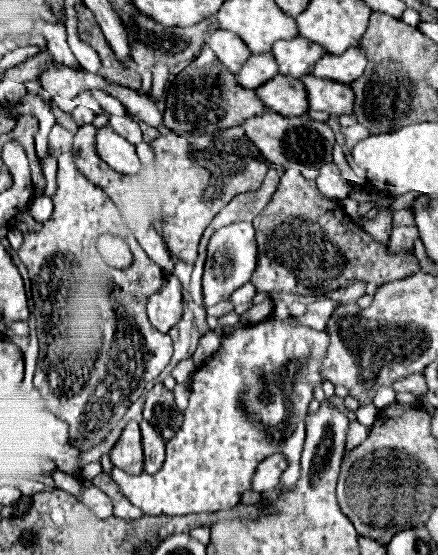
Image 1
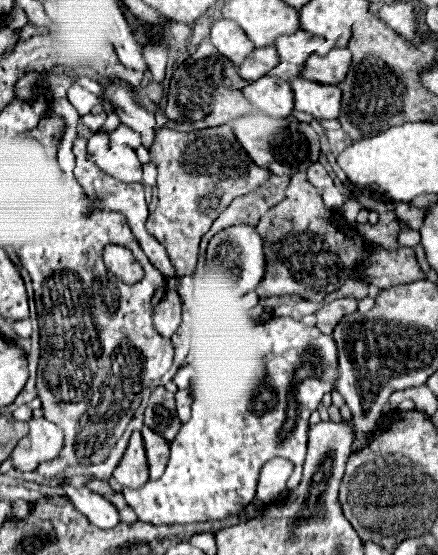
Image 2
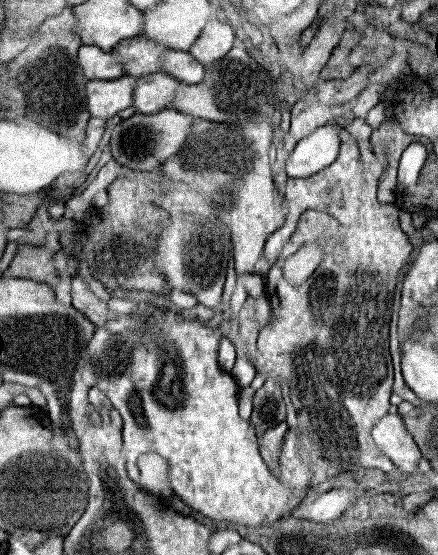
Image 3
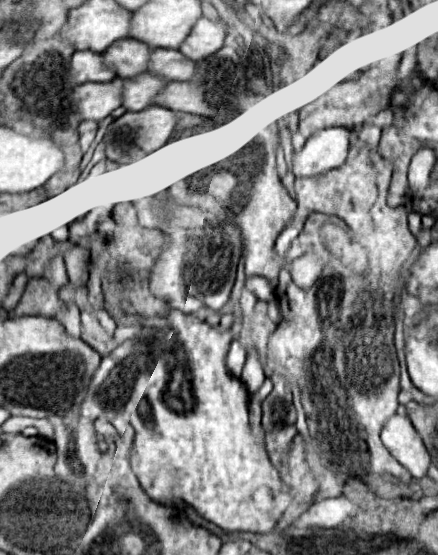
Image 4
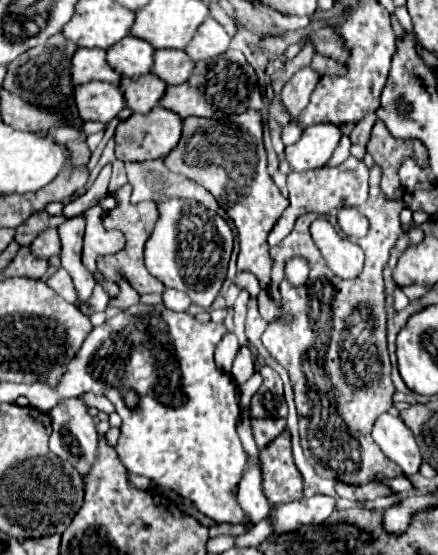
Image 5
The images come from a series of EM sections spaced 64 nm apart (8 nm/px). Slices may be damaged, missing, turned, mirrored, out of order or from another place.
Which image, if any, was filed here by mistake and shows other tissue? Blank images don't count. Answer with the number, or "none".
none

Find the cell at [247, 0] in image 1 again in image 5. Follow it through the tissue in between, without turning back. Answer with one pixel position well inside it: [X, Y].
[169, 21]

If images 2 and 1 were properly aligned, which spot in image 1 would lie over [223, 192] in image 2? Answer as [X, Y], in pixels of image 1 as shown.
[221, 185]

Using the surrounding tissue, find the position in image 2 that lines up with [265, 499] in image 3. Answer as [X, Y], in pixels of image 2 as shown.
[164, 503]

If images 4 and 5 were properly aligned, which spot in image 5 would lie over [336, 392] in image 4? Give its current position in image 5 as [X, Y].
[328, 390]

